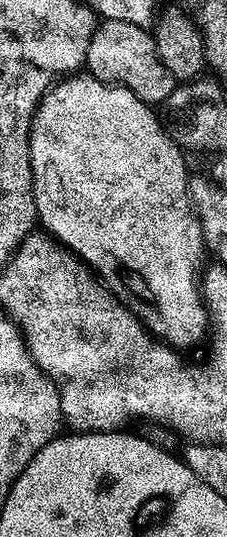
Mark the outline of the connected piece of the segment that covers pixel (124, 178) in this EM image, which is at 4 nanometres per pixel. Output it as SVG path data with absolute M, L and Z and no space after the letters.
M79 72L67 76L47 90L38 111L34 114L34 122L30 126L30 163L34 177L34 203L38 209L38 222L41 229L49 234L55 242L66 247L70 253L83 263L100 279L103 286L146 327L155 339L161 340L171 348L178 346L194 346L208 330L208 307L204 301L204 290L200 285L203 273L202 261L208 258L206 241L202 235L202 225L190 200L190 178L186 174L186 158L181 146L172 140L166 131L163 119L153 114L151 107L123 86L111 86L109 82L101 82L89 72Z

